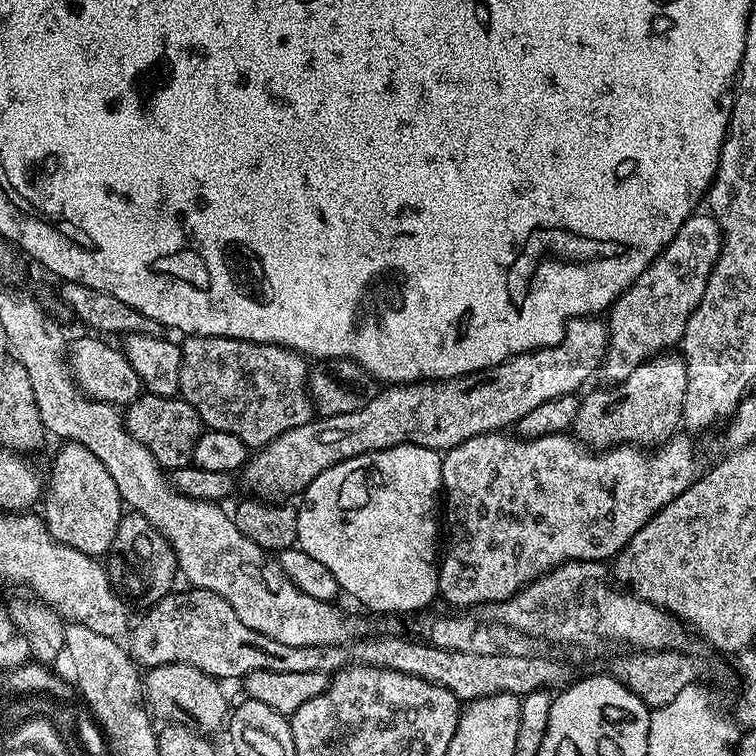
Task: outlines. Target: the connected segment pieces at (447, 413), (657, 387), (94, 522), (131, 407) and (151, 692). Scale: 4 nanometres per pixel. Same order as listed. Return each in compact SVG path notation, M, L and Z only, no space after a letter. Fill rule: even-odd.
M581 316L573 318L568 323L568 330L564 333L562 342L558 342L549 348L539 348L533 352L524 352L520 356L510 358L504 364L499 364L493 368L487 368L481 372L471 372L469 376L455 376L449 380L417 380L414 384L394 384L385 387L383 390L377 391L376 396L370 402L366 402L366 406L362 406L358 410L354 410L350 414L338 414L337 416L326 416L323 418L313 419L310 424L303 424L294 430L286 430L286 434L282 434L278 438L274 438L274 442L265 444L263 448L253 451L247 464L242 469L242 480L248 483L248 488L253 497L256 498L292 498L292 495L303 493L305 488L310 486L310 482L314 482L314 478L318 478L318 474L322 474L322 470L330 470L330 466L334 466L343 460L349 460L355 456L361 456L367 452L377 452L378 450L386 450L393 448L399 444L417 444L418 446L426 446L430 450L441 454L448 452L454 446L458 446L462 442L466 442L466 438L474 438L478 434L486 434L487 432L499 432L501 430L511 429L521 420L524 415L530 414L530 410L534 410L538 406L542 406L542 402L550 402L550 398L562 398L579 393L580 387L591 378L592 375L601 371L604 363L604 355L608 353L608 326L603 319L593 318L591 316Z
M661 354L646 361L621 384L603 386L581 399L578 418L571 431L576 439L593 450L614 448L617 444L634 444L649 450L667 444L681 431L686 402L686 370L680 354Z
M64 442L59 447L60 453L57 454L56 461L52 464L52 477L49 480L47 477L46 495L42 500L44 525L58 542L62 542L87 556L103 557L103 552L107 553L111 549L120 525L122 501L118 494L118 486L114 486L114 478L110 478L106 466L102 466L102 462L98 462L98 458L94 454L90 454L90 450L86 450L86 446Z
M141 394L134 403L127 405L123 418L129 434L138 438L138 442L142 442L142 446L154 454L161 468L175 470L192 464L194 446L200 437L202 425L194 406L187 404L184 399Z
M188 666L147 669L142 676L144 699L153 715L161 721L184 724L201 734L213 734L225 727L230 715L230 703L224 697L221 681L202 670Z

